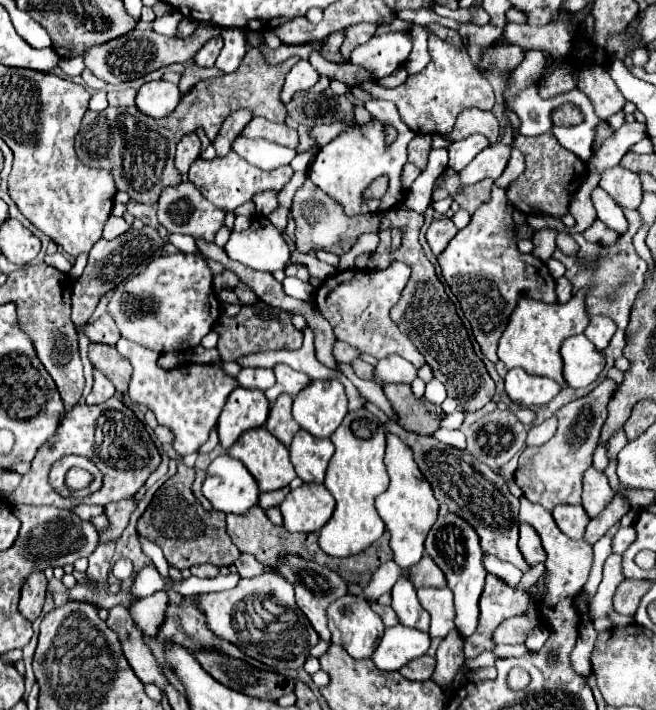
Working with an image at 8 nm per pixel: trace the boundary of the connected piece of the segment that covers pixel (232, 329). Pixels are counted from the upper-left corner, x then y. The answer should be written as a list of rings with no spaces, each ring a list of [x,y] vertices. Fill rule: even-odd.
[[[262,302],[242,306],[240,314],[234,316],[234,318],[220,316],[218,322],[216,322],[216,326],[214,326],[214,330],[220,336],[218,350],[220,350],[222,360],[236,360],[236,358],[240,358],[244,354],[258,352],[258,348],[260,350],[280,350],[280,348],[298,350],[302,346],[302,332],[298,332],[292,326],[292,322],[290,322],[292,316],[294,316],[292,312],[286,312],[286,310],[280,310],[280,308],[268,308]],[[258,310],[268,310],[270,312],[270,318],[258,316]]]

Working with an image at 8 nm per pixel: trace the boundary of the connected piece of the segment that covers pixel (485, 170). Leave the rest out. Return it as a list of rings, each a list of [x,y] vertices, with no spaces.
[[[504,128],[504,136],[500,142],[496,144],[490,144],[488,148],[484,148],[462,172],[460,172],[461,186],[460,190],[466,185],[474,184],[474,182],[480,182],[484,178],[492,178],[496,180],[504,168],[506,168],[506,162],[510,158],[510,148],[512,148],[512,130],[510,128]]]

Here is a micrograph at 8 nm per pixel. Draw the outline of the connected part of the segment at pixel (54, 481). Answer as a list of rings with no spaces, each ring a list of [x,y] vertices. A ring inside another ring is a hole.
[[[66,456],[66,458],[62,458],[60,462],[54,463],[54,468],[50,470],[49,482],[51,486],[64,497],[68,497],[70,494],[74,497],[83,497],[101,488],[102,474],[100,470],[94,466],[94,462],[90,462],[90,460],[84,460],[84,458],[78,458],[78,456]],[[74,466],[76,466],[76,468],[82,468],[82,470],[86,470],[86,472],[90,472],[90,474],[94,476],[94,481],[89,488],[72,492],[64,487],[66,472],[68,472],[70,468],[74,468]]]

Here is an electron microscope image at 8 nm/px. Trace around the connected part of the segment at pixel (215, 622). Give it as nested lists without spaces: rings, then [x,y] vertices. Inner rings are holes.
[[[268,570],[254,578],[240,578],[238,586],[226,592],[196,594],[198,610],[206,616],[206,626],[222,640],[238,646],[246,656],[282,672],[300,668],[310,656],[310,648],[318,644],[318,634],[310,626],[294,600],[294,586],[278,572]]]

